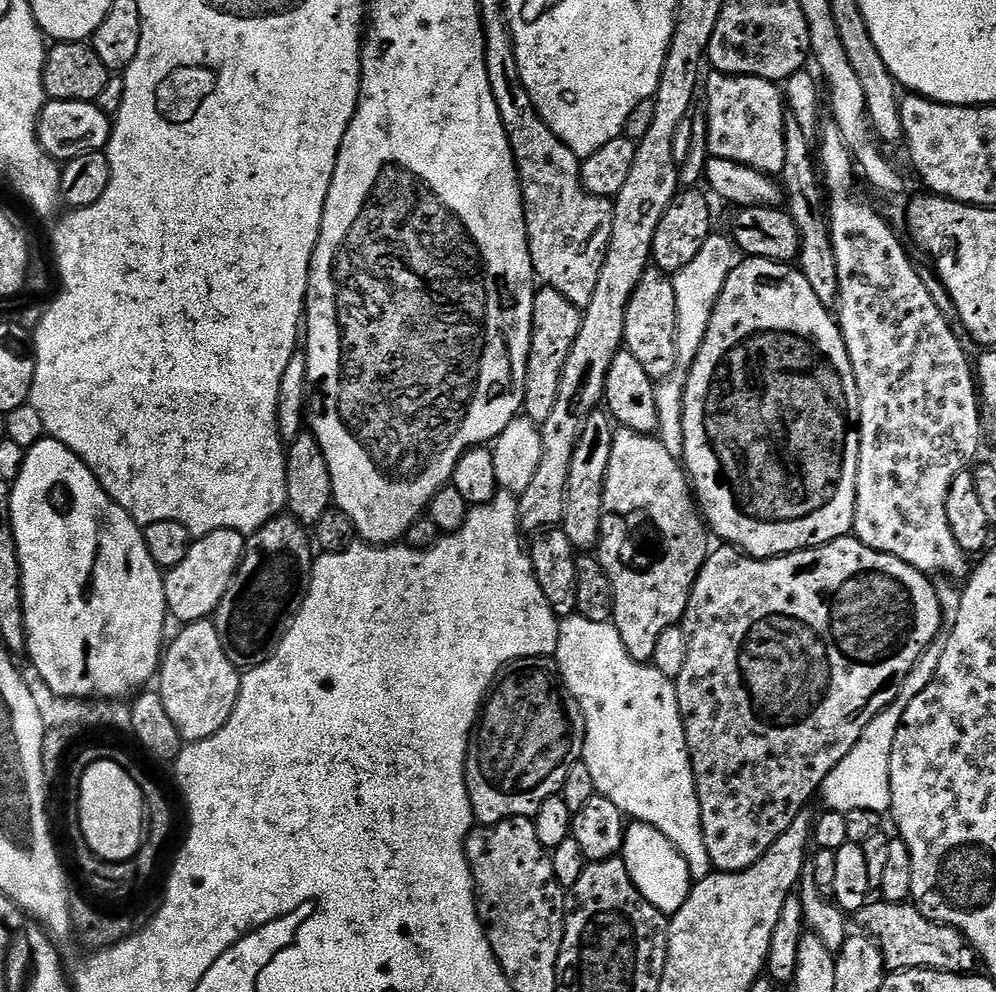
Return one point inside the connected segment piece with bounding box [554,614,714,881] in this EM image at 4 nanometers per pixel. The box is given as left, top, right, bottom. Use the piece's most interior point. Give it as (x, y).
(636, 752)

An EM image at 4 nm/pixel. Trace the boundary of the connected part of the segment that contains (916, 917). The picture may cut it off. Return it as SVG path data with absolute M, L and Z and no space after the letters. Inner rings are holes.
M869 903L858 914L865 933L880 946L884 966L889 973L905 972L911 968L933 968L936 972L972 974L977 971L978 957L971 942L958 929L935 924L911 903ZM977 964L977 968L976 968Z

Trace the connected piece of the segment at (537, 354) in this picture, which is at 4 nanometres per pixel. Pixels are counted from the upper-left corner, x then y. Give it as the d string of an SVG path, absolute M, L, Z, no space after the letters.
M545 287L536 293L534 318L532 319L532 345L528 355L528 373L524 387L523 411L533 423L541 426L554 412L559 400L563 368L570 357L571 348L578 338L581 324L581 309L569 304L564 296L559 296L553 288Z

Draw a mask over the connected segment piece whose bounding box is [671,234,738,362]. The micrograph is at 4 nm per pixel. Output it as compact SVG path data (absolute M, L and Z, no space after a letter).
M712 234L694 260L688 266L671 277L674 288L674 297L677 298L677 350L679 359L686 362L697 359L696 352L705 340L706 330L709 327L712 311L724 292L724 283L733 268L737 267L738 249L731 239Z

